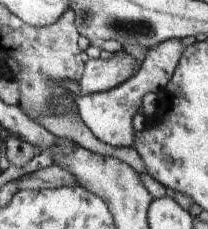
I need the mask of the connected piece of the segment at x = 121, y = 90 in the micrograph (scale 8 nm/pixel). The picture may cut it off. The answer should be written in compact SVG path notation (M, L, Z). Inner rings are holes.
M171 38L148 48L139 71L133 77L130 77L126 82L119 84L117 87L111 88L107 91L76 96L79 117L85 122L85 125L92 131L92 134L94 134L99 141L113 147L133 146L135 133L137 132L134 129L134 125L132 125L134 114L138 112L138 108L142 105L142 97L144 94L148 94L148 92L157 92L161 95L162 90L166 88L166 85L170 82L185 49L185 46L182 45L180 40L181 39Z

